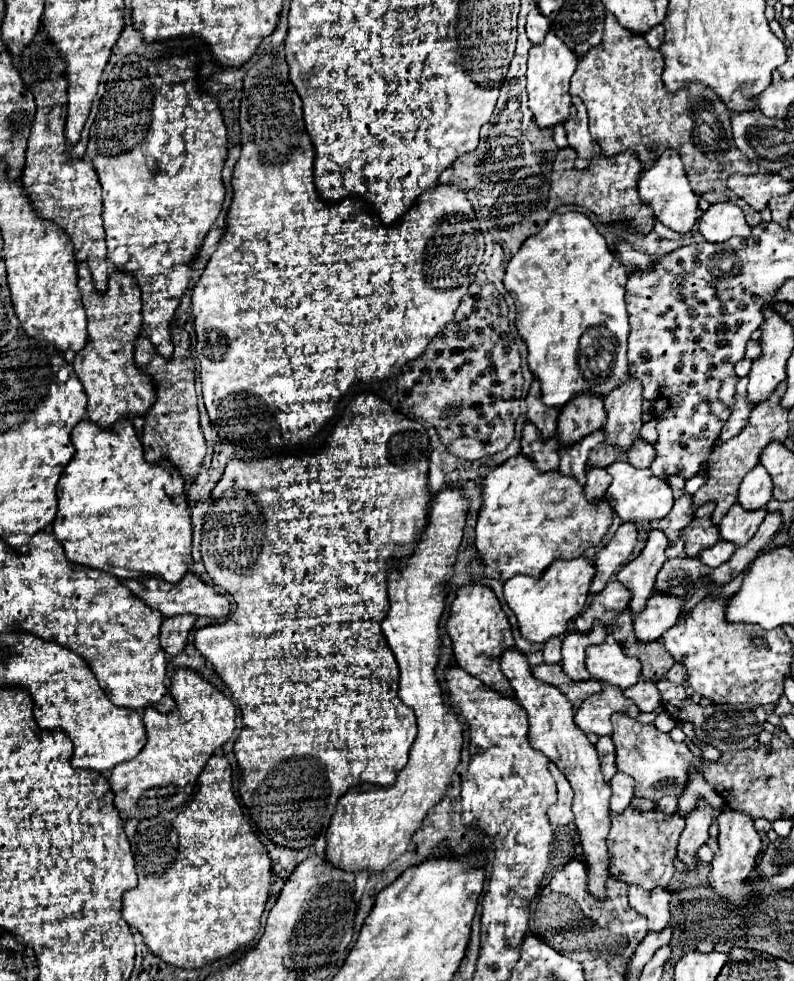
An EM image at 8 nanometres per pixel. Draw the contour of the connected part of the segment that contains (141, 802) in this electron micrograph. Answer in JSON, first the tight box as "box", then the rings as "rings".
{"box":[111,668,235,820],"rings":[[[177,668],[169,692],[177,702],[177,708],[169,714],[159,714],[147,708],[143,714],[147,744],[137,758],[117,764],[111,770],[111,790],[115,794],[115,808],[127,818],[147,820],[165,810],[173,810],[187,802],[195,790],[197,776],[205,768],[209,758],[197,758],[201,754],[213,754],[221,748],[235,730],[235,706],[215,686],[203,680],[189,668]]]}

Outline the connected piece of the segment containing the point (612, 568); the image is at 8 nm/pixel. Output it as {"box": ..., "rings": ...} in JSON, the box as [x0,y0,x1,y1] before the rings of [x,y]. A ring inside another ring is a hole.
{"box":[591,522,637,594],"rings":[[[633,522],[621,524],[619,530],[615,532],[615,536],[595,554],[597,574],[595,574],[593,584],[591,584],[593,594],[599,594],[607,586],[607,582],[617,572],[617,566],[621,566],[629,558],[635,544],[637,544],[637,528],[635,528],[635,524]]]}

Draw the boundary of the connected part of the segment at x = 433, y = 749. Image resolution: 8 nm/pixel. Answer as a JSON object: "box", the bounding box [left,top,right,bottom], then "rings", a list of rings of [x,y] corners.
{"box":[325,490,469,872],"rings":[[[443,490],[431,502],[429,524],[425,526],[413,556],[401,566],[401,570],[389,572],[387,592],[391,608],[381,628],[399,664],[399,698],[415,712],[419,732],[411,746],[409,762],[399,772],[397,782],[391,788],[371,788],[373,792],[353,790],[339,798],[325,834],[325,860],[329,866],[337,866],[345,872],[381,872],[391,866],[397,856],[405,854],[413,834],[421,828],[425,814],[429,814],[429,810],[445,796],[453,770],[459,764],[463,730],[455,714],[443,704],[441,688],[433,670],[441,644],[437,624],[445,608],[443,584],[453,576],[467,508],[469,502],[459,490]]]}

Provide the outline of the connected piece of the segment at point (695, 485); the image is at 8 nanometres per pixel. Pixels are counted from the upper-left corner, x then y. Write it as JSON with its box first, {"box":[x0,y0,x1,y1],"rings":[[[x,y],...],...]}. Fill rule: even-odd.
{"box":[685,474,709,495],"rings":[[[698,474],[692,477],[691,479],[687,480],[685,484],[685,491],[688,494],[693,495],[702,485],[704,485],[707,482],[707,480],[709,480],[709,474],[705,474],[703,476]]]}

